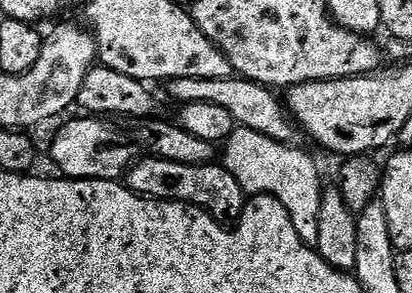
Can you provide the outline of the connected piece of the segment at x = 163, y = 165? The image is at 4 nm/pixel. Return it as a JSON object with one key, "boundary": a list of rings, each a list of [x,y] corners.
{"boundary":[[[142,156],[126,171],[124,184],[133,194],[142,198],[152,198],[159,202],[183,202],[186,206],[200,208],[223,224],[237,223],[248,201],[240,184],[236,184],[236,176],[232,176],[232,172],[228,172],[222,164],[176,164],[176,160]]]}

